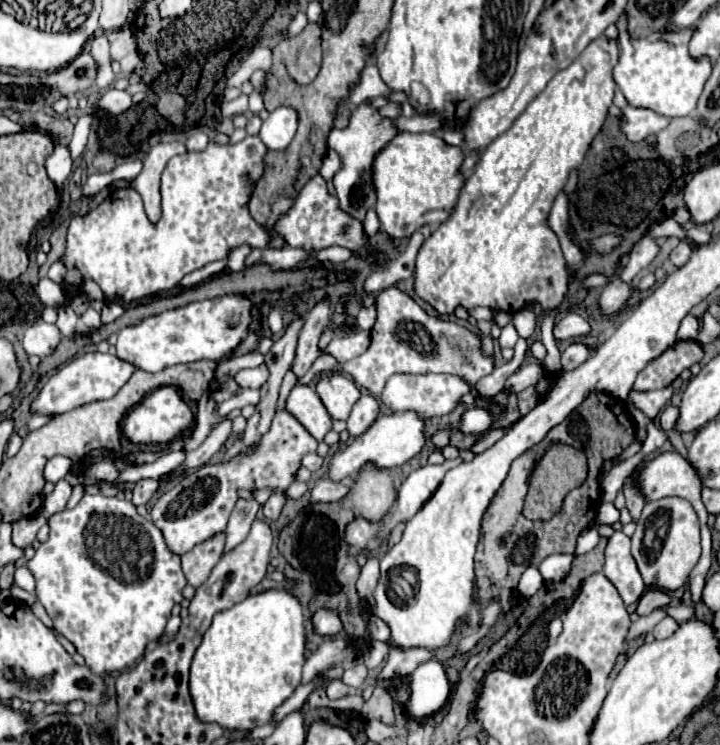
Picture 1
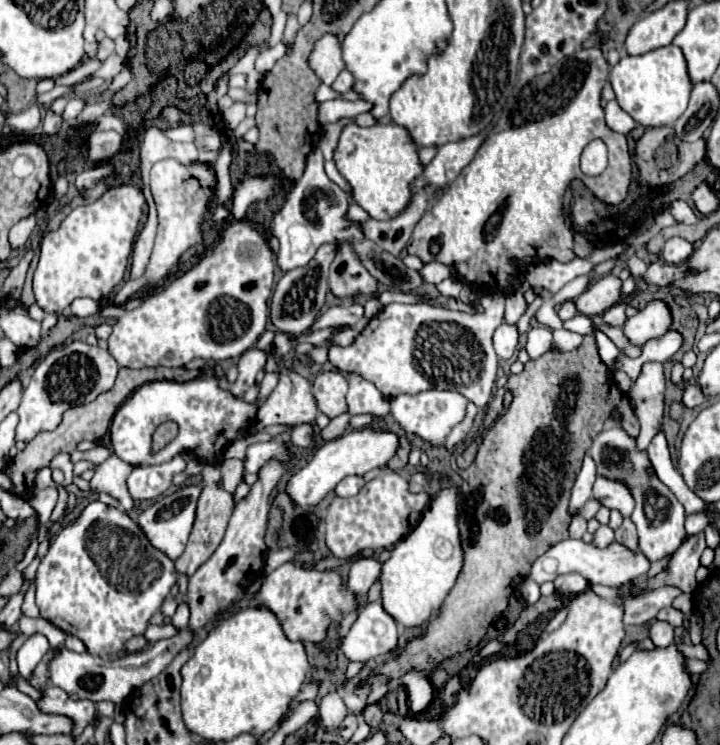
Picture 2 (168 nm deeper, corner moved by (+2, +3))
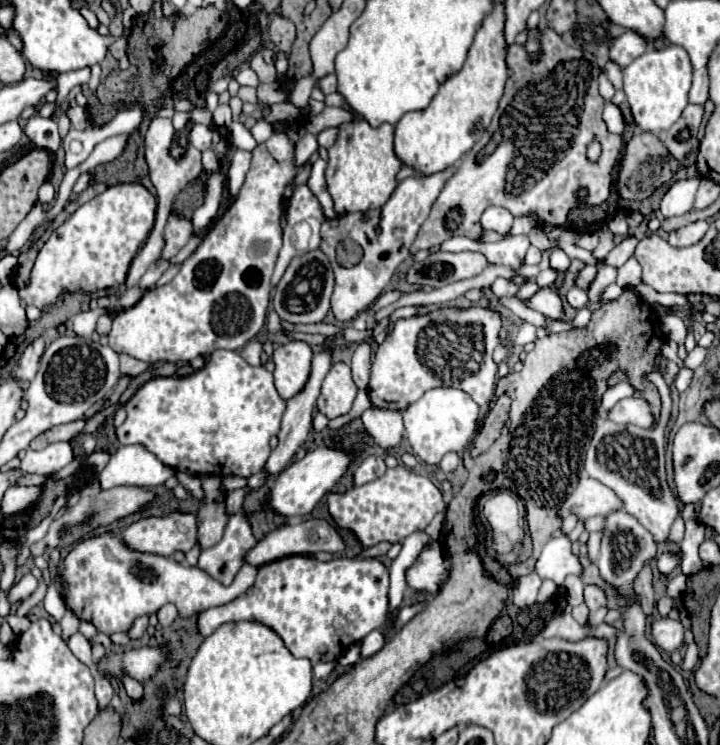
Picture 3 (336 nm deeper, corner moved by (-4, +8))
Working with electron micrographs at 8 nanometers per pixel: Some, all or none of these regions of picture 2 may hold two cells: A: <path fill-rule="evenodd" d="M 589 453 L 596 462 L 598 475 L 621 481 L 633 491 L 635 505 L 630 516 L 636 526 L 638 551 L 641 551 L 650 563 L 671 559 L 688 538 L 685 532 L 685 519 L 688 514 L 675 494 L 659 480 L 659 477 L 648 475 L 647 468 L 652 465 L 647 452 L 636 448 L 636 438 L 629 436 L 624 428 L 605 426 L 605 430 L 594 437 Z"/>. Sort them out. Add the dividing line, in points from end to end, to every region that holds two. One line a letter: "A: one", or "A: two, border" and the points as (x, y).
A: one

